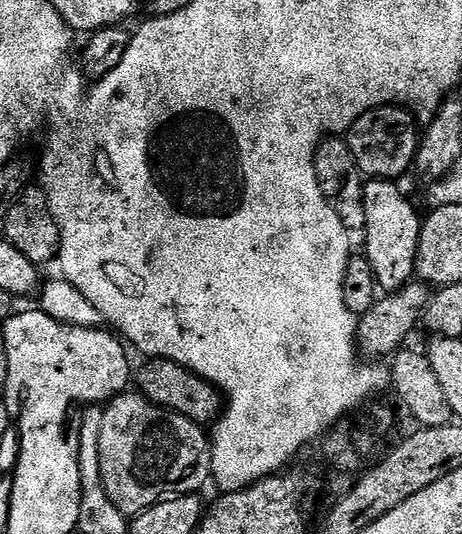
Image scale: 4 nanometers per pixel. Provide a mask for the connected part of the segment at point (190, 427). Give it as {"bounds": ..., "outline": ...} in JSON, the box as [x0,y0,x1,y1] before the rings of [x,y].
{"bounds":[98,393,212,517],"outline":[[[121,393],[104,407],[102,433],[98,437],[102,485],[126,517],[135,517],[147,507],[152,507],[165,497],[191,495],[199,492],[204,482],[209,482],[212,469],[212,448],[205,428],[199,423],[165,411],[139,393]]]}

